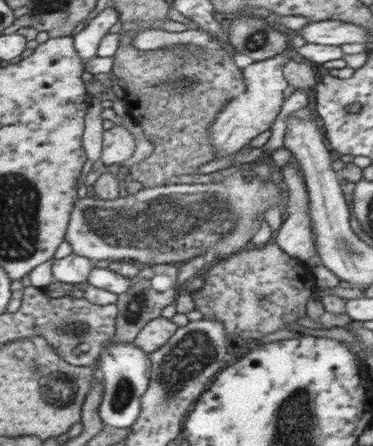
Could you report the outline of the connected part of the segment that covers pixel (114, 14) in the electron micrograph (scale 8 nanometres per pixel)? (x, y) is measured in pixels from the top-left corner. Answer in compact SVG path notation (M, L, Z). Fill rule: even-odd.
M111 2L107 8L90 20L82 31L73 36L73 45L82 59L84 70L87 70L88 59L98 56L97 50L100 41L109 32L110 27L118 21L118 11L114 9Z

